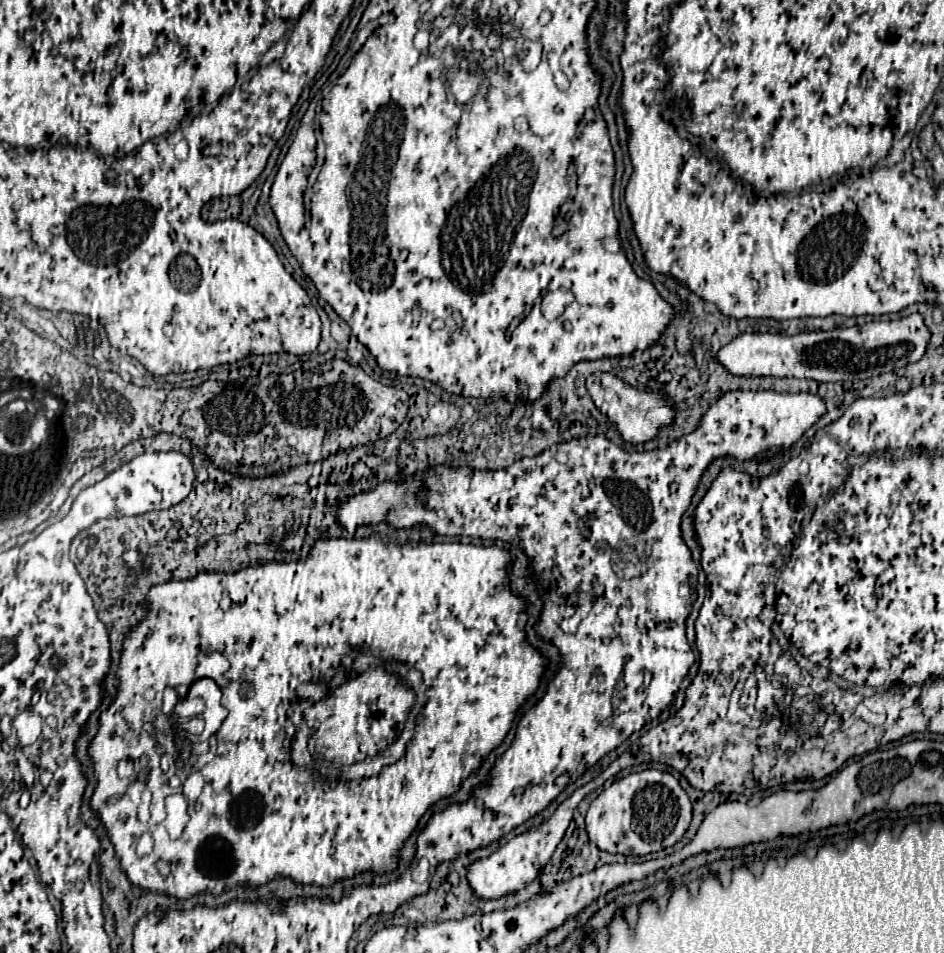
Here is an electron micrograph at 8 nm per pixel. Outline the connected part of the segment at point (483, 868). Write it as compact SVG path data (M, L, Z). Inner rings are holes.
M600 777L592 779L590 783L586 783L578 791L574 791L564 803L558 805L556 813L548 821L544 821L540 827L530 829L528 833L522 833L522 835L514 837L512 841L502 845L490 857L472 863L470 869L468 869L468 881L470 881L470 887L474 889L474 893L480 899L500 899L504 895L510 895L510 893L516 893L516 891L524 889L530 881L534 881L540 875L540 871L544 869L544 865L550 861L556 845L562 841L562 837L564 837L564 833L566 833L566 829L568 829L568 825L572 821L572 811L576 809L576 805L588 793L592 793L598 787L600 787Z

